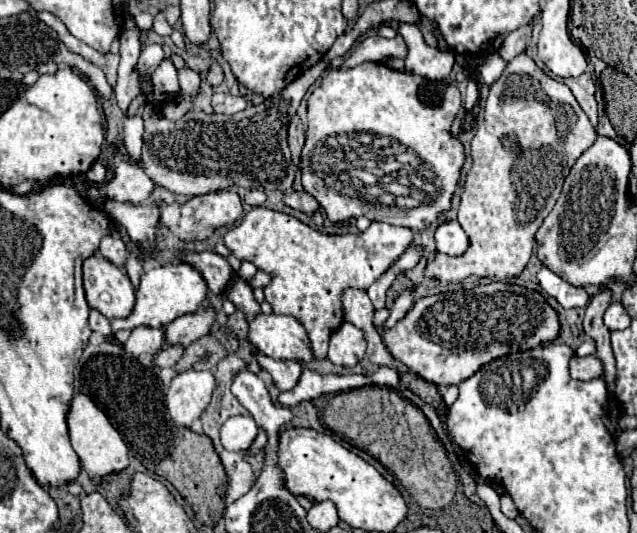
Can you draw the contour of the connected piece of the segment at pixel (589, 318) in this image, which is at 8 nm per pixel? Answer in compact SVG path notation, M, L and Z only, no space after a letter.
M608 290L596 294L590 300L586 314L584 314L584 334L596 342L596 356L600 358L600 362L604 366L604 380L606 380L606 386L610 388L616 378L616 366L614 366L612 348L610 348L610 330L602 322L602 316L604 316L604 310L608 308L608 304L610 304Z

